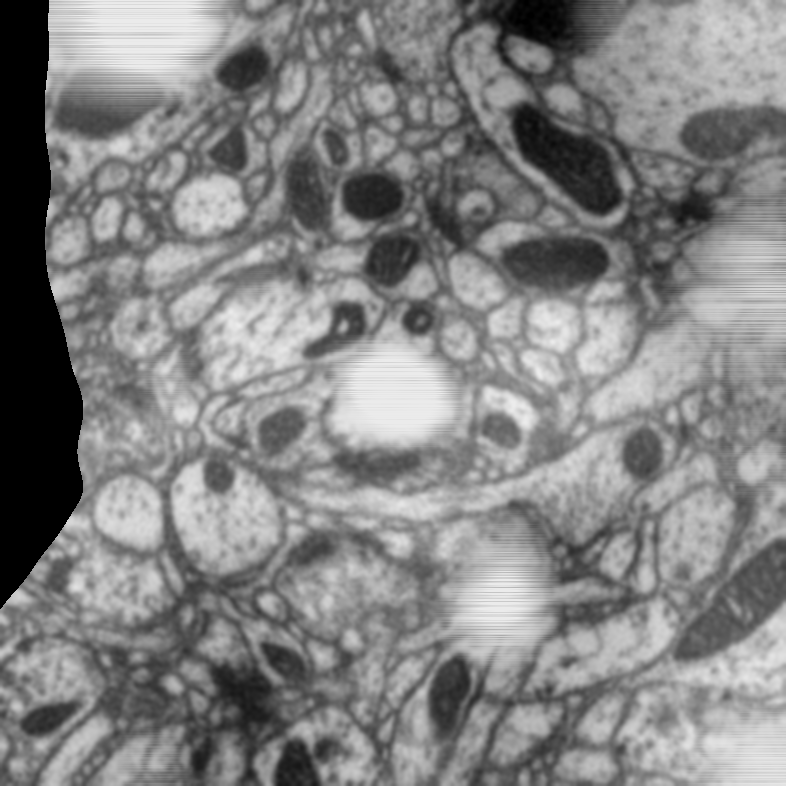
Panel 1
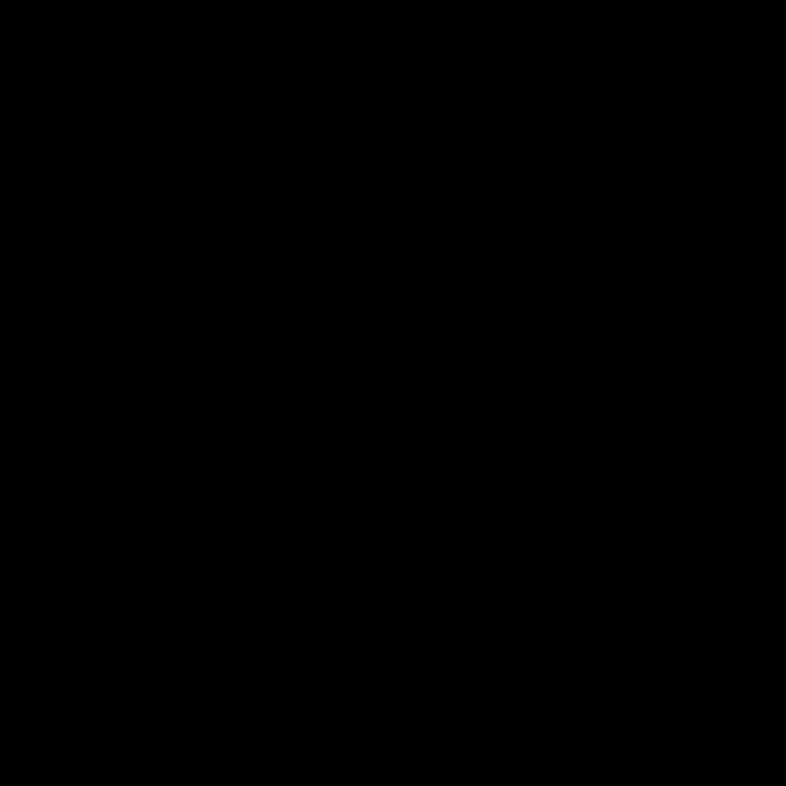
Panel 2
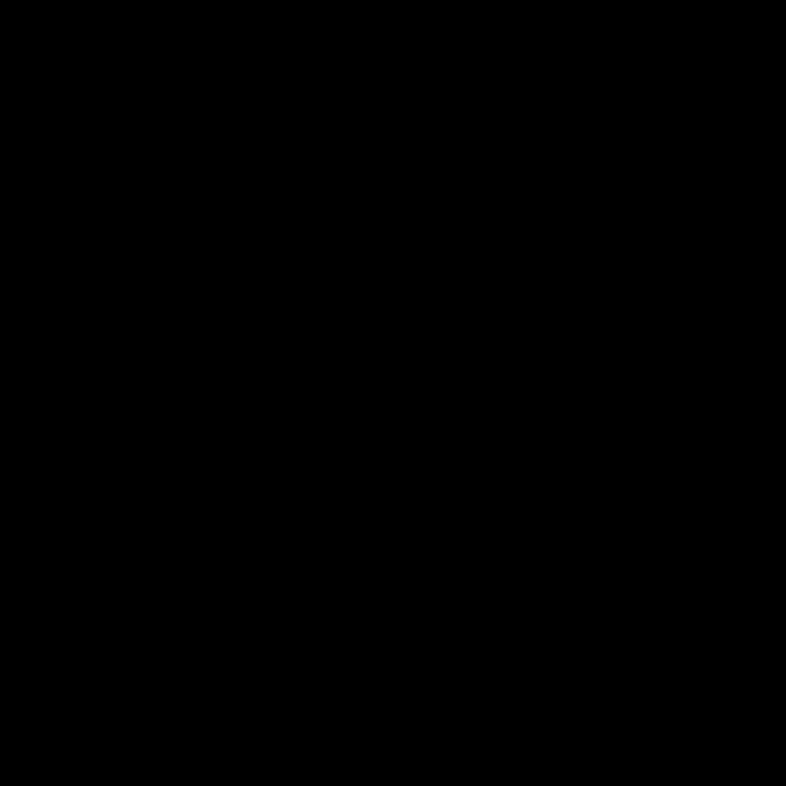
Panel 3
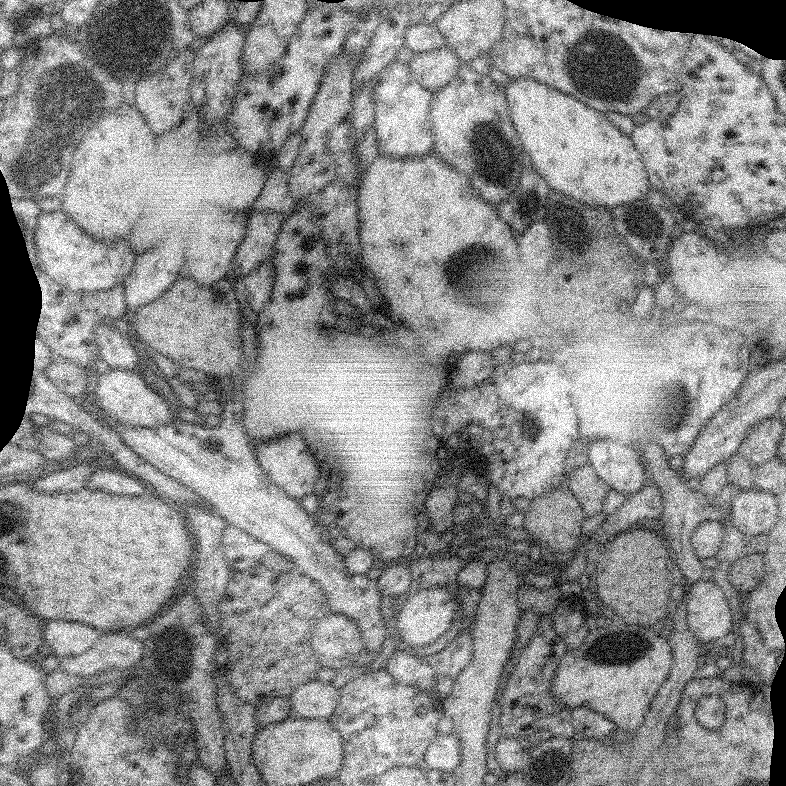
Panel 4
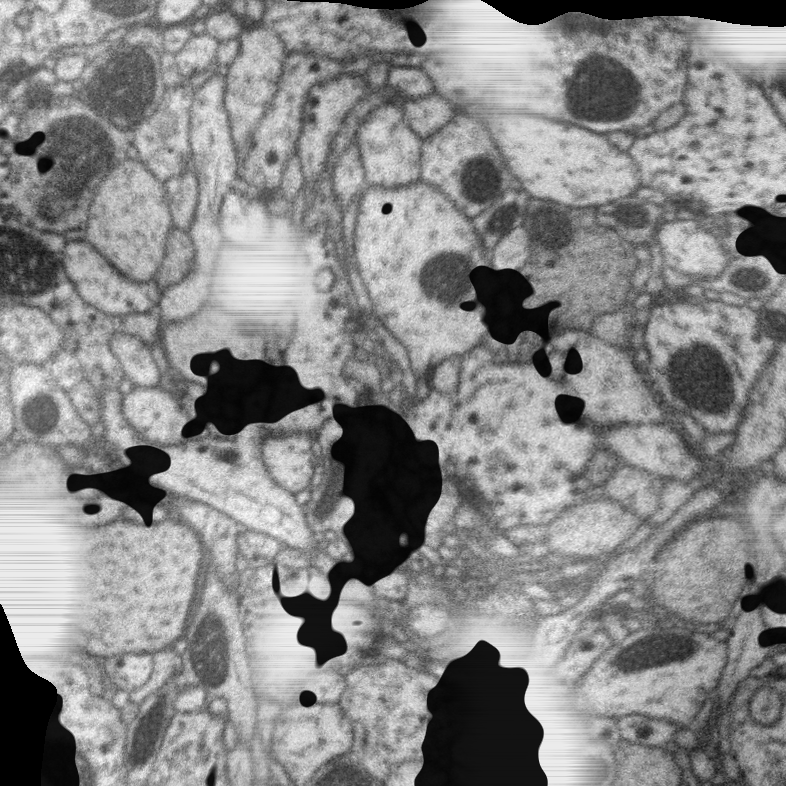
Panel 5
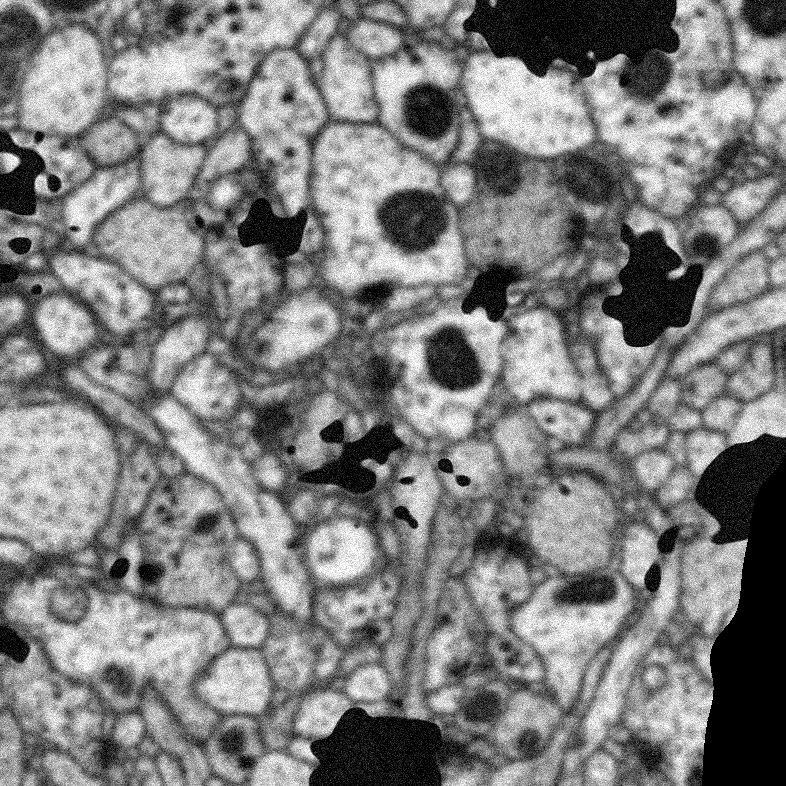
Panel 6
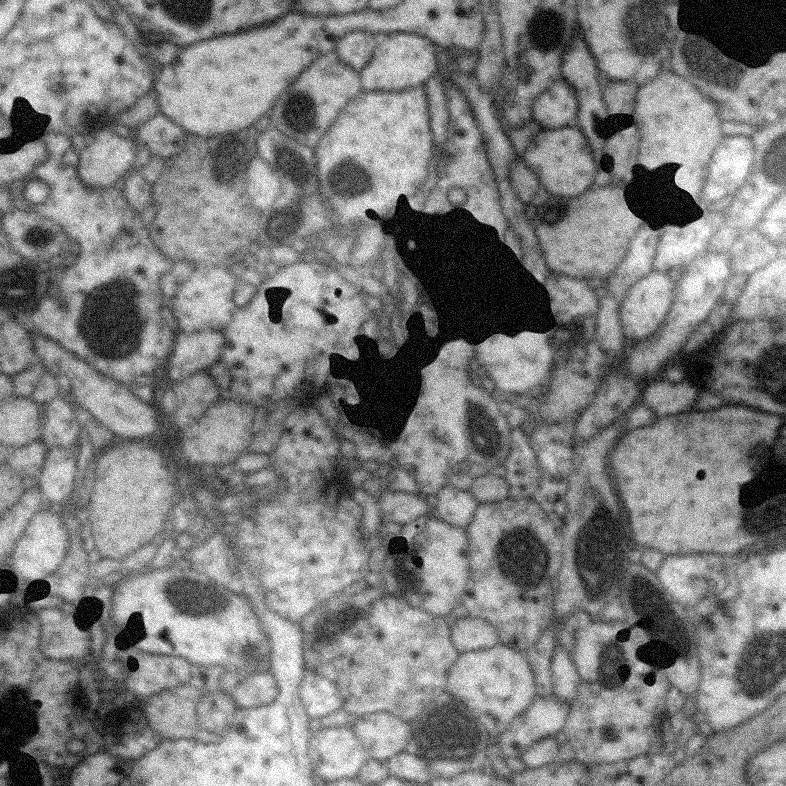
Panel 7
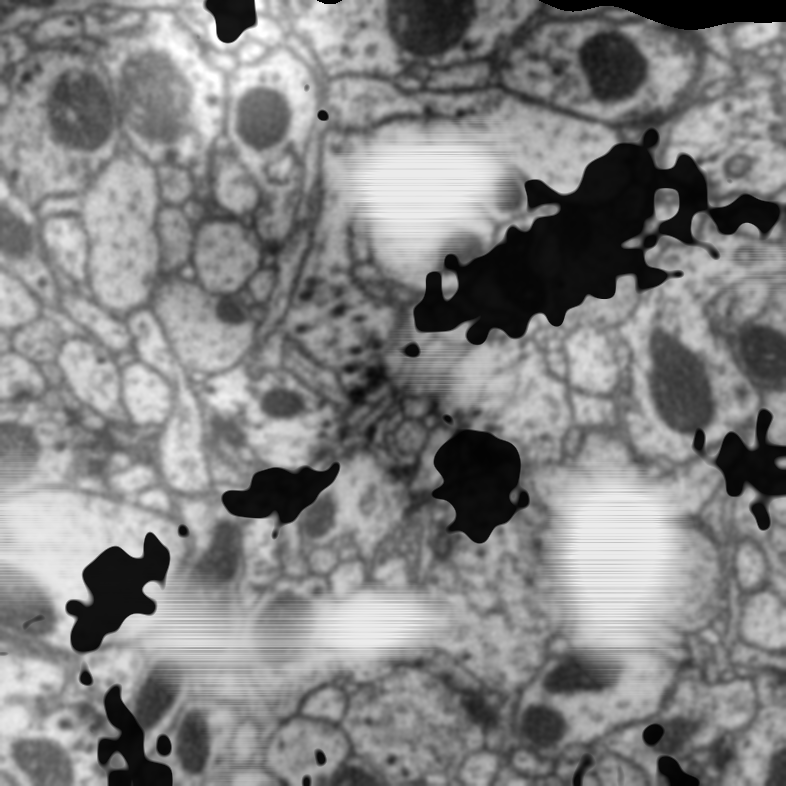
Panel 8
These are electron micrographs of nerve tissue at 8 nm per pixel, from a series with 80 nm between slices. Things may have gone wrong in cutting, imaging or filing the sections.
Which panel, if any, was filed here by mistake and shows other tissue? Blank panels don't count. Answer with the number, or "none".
1

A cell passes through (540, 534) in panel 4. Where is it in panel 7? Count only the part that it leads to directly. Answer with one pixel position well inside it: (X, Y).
(222, 434)

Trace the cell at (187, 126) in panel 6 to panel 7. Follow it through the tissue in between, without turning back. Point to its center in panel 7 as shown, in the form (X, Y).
(557, 107)

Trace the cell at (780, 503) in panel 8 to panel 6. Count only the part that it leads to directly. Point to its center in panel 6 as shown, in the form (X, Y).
(707, 453)

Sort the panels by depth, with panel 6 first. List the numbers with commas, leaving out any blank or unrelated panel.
6, 4, 5, 7, 8

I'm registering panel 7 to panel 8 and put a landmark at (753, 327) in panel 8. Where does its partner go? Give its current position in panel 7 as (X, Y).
(27, 264)

